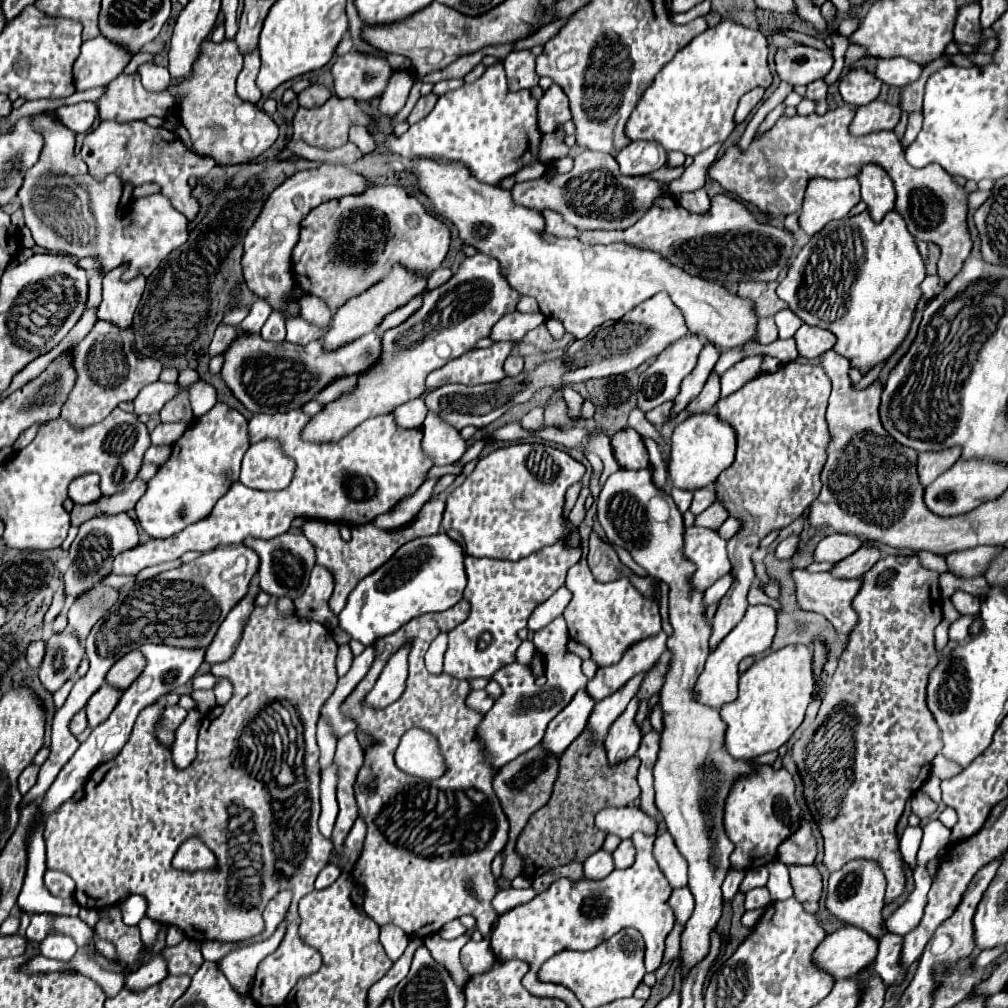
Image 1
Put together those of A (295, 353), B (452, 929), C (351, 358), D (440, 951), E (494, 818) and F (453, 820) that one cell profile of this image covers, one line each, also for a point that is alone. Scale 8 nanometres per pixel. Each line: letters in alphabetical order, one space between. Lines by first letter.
A C
B
D
E F

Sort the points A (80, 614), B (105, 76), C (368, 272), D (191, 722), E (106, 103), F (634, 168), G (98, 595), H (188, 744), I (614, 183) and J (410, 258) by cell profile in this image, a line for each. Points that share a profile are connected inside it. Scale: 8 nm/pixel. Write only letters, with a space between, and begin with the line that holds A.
A G
B
C J
D H
E
F
I

